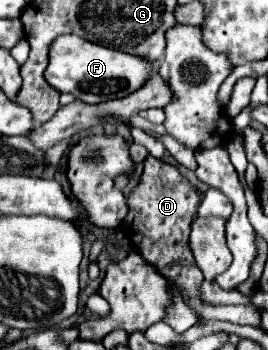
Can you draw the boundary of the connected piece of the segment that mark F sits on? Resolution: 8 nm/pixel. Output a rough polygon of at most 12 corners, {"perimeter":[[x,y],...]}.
{"perimeter":[[73,34],[49,48],[45,80],[87,104],[125,98],[153,72]]}

